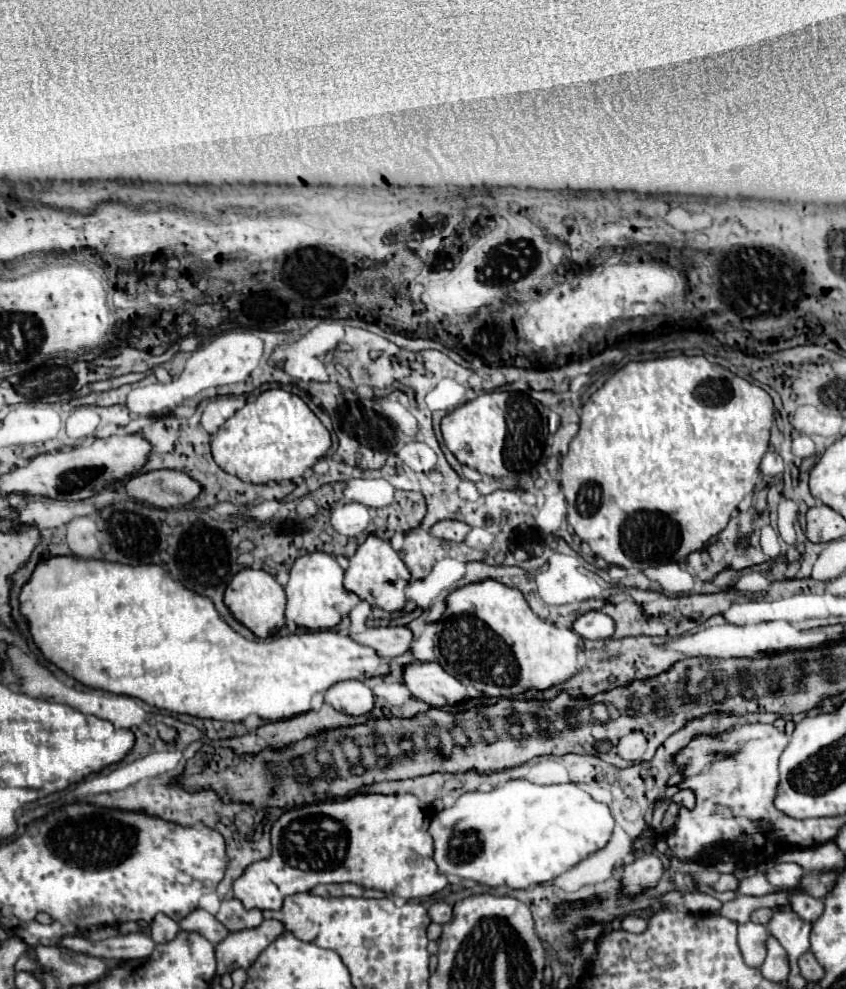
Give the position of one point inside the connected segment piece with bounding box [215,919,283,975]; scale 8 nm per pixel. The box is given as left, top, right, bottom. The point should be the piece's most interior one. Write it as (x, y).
(239, 949)

